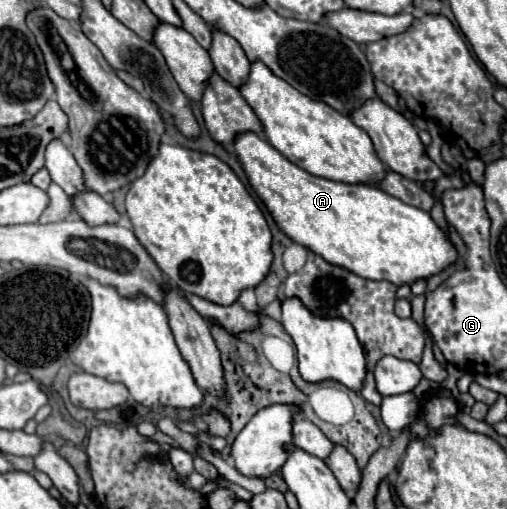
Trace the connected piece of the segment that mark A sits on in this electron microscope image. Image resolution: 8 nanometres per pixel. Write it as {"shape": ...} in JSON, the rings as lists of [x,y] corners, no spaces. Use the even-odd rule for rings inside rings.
{"shape":[[[252,131],[236,135],[232,147],[248,177],[250,187],[266,205],[266,209],[274,217],[280,231],[288,235],[292,241],[320,255],[324,261],[344,267],[364,279],[376,279],[376,281],[386,279],[398,287],[412,285],[416,279],[422,279],[422,277],[428,279],[430,275],[440,273],[444,267],[456,261],[456,249],[452,247],[448,235],[432,221],[428,211],[406,205],[400,199],[388,195],[386,191],[380,191],[380,187],[370,183],[350,185],[350,183],[316,177],[304,171],[302,167],[294,165],[286,157],[282,157],[264,137]]]}

